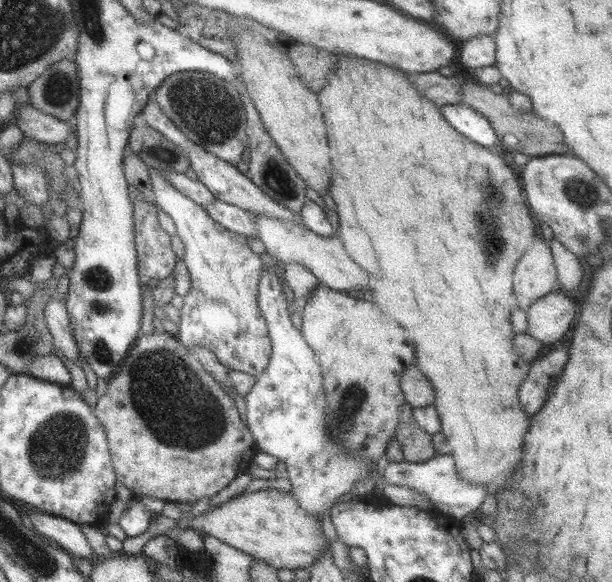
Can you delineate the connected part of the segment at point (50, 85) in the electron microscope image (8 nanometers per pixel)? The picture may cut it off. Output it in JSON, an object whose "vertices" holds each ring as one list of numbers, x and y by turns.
{"vertices":[[74,58,55,61,49,65,33,83,28,86,30,104,38,111,56,117,58,121,66,121,68,125,76,125,76,111,80,106,80,75,78,64]]}

